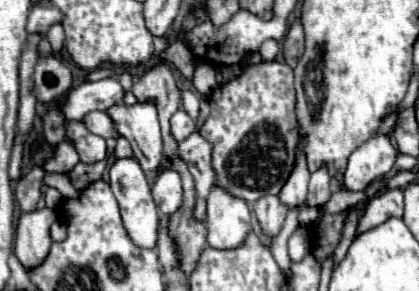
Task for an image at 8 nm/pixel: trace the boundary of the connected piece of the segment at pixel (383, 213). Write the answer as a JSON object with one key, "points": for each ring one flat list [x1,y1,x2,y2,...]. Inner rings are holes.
{"points":[[389,189,385,195,369,201,363,217,359,219,355,235,375,229,377,225,385,223,391,217,403,217,403,191,401,189]]}

